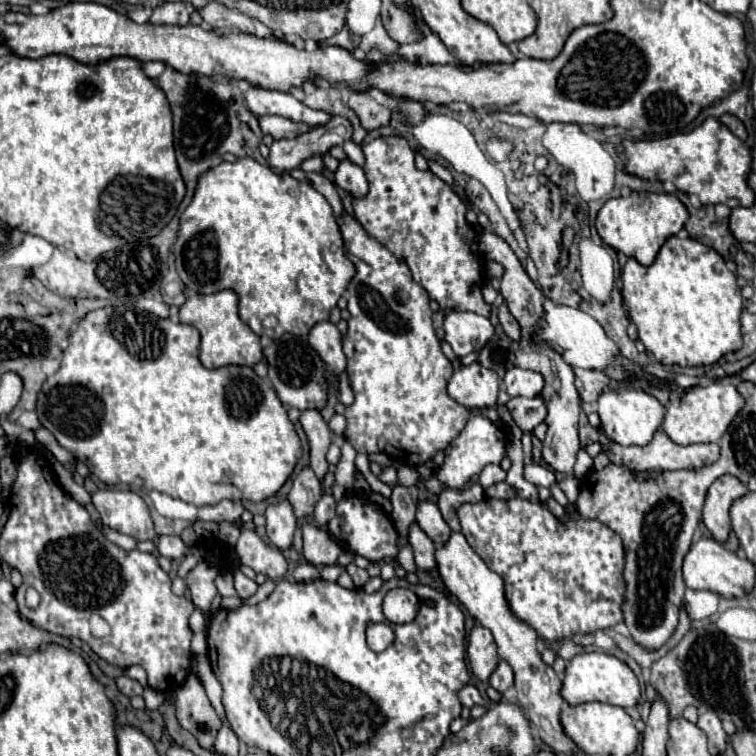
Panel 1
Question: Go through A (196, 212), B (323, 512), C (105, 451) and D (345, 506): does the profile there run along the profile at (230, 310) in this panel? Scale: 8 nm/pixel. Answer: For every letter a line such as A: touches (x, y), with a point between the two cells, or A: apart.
A: touches (238, 306)
B: apart
C: touches (199, 348)
D: apart

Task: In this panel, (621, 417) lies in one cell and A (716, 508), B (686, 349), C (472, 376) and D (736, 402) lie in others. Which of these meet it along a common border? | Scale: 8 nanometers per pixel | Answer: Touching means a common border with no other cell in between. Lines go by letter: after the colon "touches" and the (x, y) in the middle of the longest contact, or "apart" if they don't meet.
A: apart
B: apart
C: apart
D: touches (663, 418)

